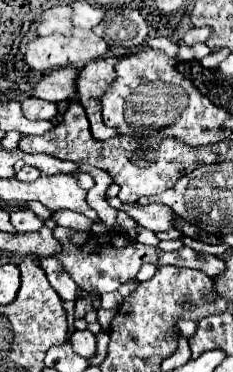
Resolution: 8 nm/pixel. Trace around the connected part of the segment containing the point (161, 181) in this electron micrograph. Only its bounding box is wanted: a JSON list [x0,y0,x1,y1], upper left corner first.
[18,102,204,204]

